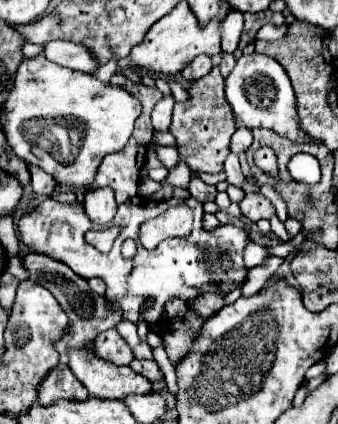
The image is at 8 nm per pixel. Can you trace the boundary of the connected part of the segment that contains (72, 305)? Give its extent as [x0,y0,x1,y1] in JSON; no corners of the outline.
[21,253,119,365]

